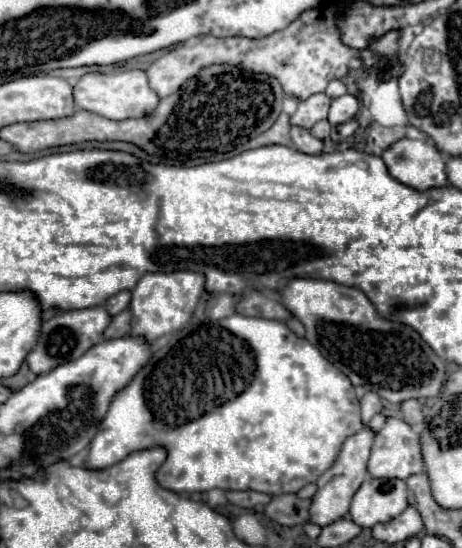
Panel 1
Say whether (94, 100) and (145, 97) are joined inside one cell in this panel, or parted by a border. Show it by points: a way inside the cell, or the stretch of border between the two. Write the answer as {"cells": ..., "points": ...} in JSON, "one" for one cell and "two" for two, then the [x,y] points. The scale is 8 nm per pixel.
{"cells":"one","points":[[100,105]]}

